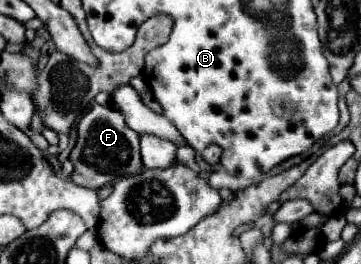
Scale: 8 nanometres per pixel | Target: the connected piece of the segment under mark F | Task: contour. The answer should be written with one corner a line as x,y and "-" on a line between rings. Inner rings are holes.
94,103
78,123
78,143
70,153
70,161
74,163
74,183
88,189
100,189
118,177
140,173
140,137
126,125
124,115
118,109

